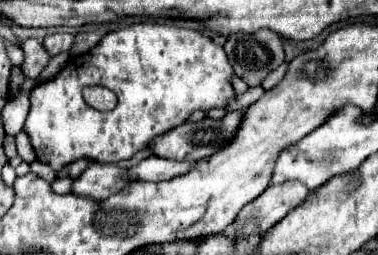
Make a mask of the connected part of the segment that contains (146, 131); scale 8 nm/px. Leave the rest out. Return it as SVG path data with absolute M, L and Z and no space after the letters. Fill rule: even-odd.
M157 22L131 24L127 28L109 32L93 50L83 56L75 56L67 66L51 80L35 86L31 90L31 110L25 120L25 132L31 138L37 160L49 164L55 172L67 164L87 158L93 162L123 162L129 160L143 148L149 148L155 138L167 134L169 130L181 126L187 116L201 108L225 108L235 96L231 86L233 68L223 52L211 38L203 36L191 28L179 28ZM105 86L117 94L117 106L111 112L99 112L83 100L83 88Z

